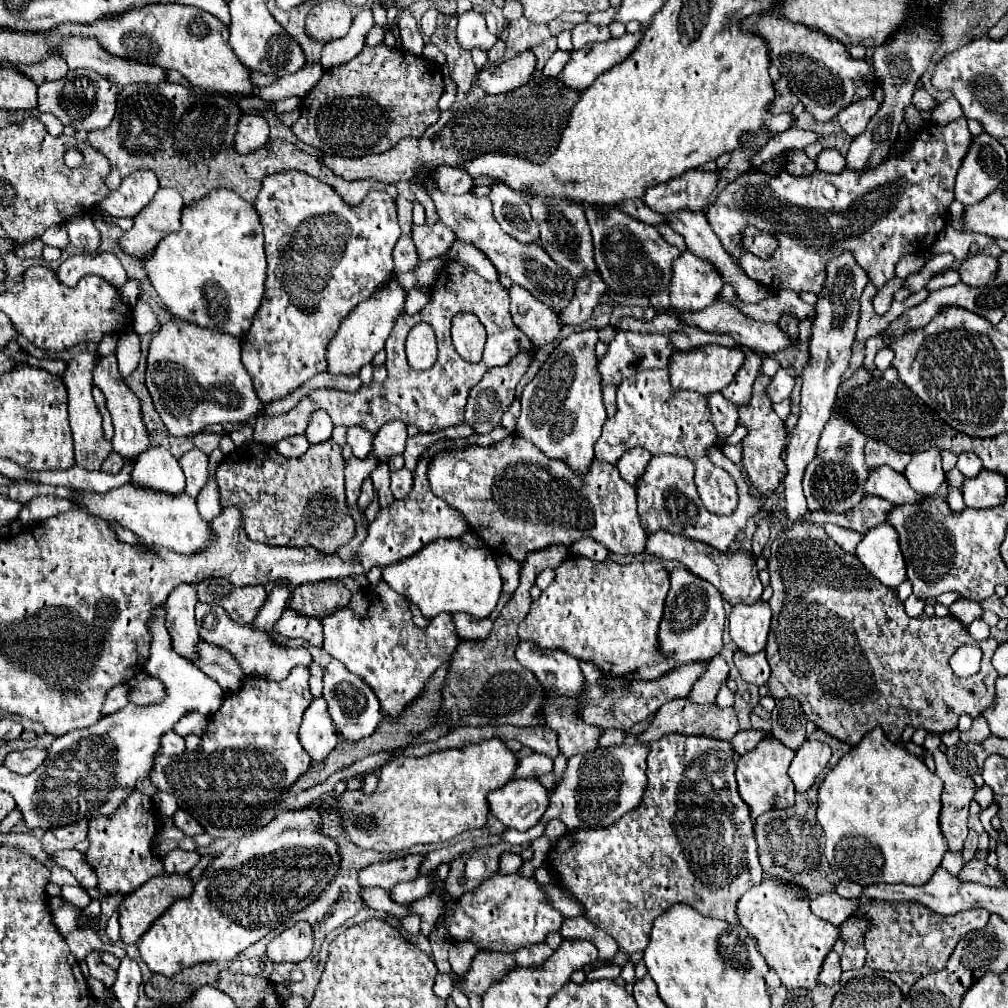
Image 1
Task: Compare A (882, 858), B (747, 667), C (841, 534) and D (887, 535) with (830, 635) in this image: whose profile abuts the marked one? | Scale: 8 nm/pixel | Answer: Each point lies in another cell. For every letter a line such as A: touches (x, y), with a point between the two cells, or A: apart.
A: touches (883, 732)
B: touches (769, 666)
C: touches (835, 541)
D: touches (872, 574)

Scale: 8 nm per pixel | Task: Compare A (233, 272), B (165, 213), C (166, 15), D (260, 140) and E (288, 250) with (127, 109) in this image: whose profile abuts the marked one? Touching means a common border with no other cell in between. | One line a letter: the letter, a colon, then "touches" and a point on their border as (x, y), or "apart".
A: touches (225, 188)
B: touches (175, 190)
C: touches (216, 92)
D: touches (234, 141)
E: touches (320, 181)

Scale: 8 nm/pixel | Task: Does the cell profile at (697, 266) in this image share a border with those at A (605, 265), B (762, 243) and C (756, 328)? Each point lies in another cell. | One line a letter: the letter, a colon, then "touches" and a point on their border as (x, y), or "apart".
A: touches (672, 270)
B: apart
C: touches (700, 310)

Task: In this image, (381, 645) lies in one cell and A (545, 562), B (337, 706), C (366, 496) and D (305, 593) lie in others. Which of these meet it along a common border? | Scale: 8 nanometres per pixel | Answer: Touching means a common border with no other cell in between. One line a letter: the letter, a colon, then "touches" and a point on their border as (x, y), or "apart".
A: touches (469, 640)
B: touches (363, 680)
C: apart
D: touches (334, 612)

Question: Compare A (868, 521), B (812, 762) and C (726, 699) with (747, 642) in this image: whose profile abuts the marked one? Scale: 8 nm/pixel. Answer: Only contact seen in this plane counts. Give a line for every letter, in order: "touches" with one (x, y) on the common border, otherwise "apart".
A: apart
B: apart
C: apart

